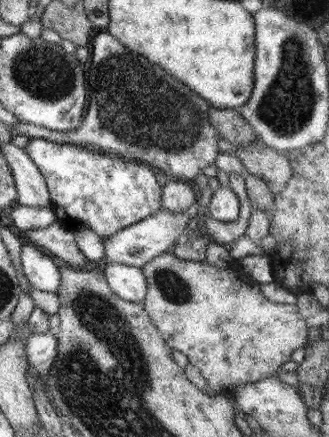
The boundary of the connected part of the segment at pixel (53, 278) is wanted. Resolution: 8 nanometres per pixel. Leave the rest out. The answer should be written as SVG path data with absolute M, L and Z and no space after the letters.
M23 241L20 252L23 272L32 289L57 292L60 284L59 262L35 244Z

